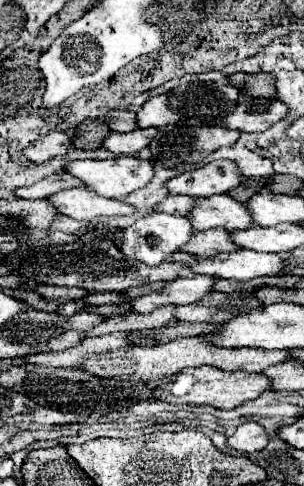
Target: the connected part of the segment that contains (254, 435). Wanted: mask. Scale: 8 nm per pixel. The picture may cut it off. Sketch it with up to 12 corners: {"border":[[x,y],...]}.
{"border":[[244,422],[228,438],[228,448],[252,454],[268,444],[258,422]]}

